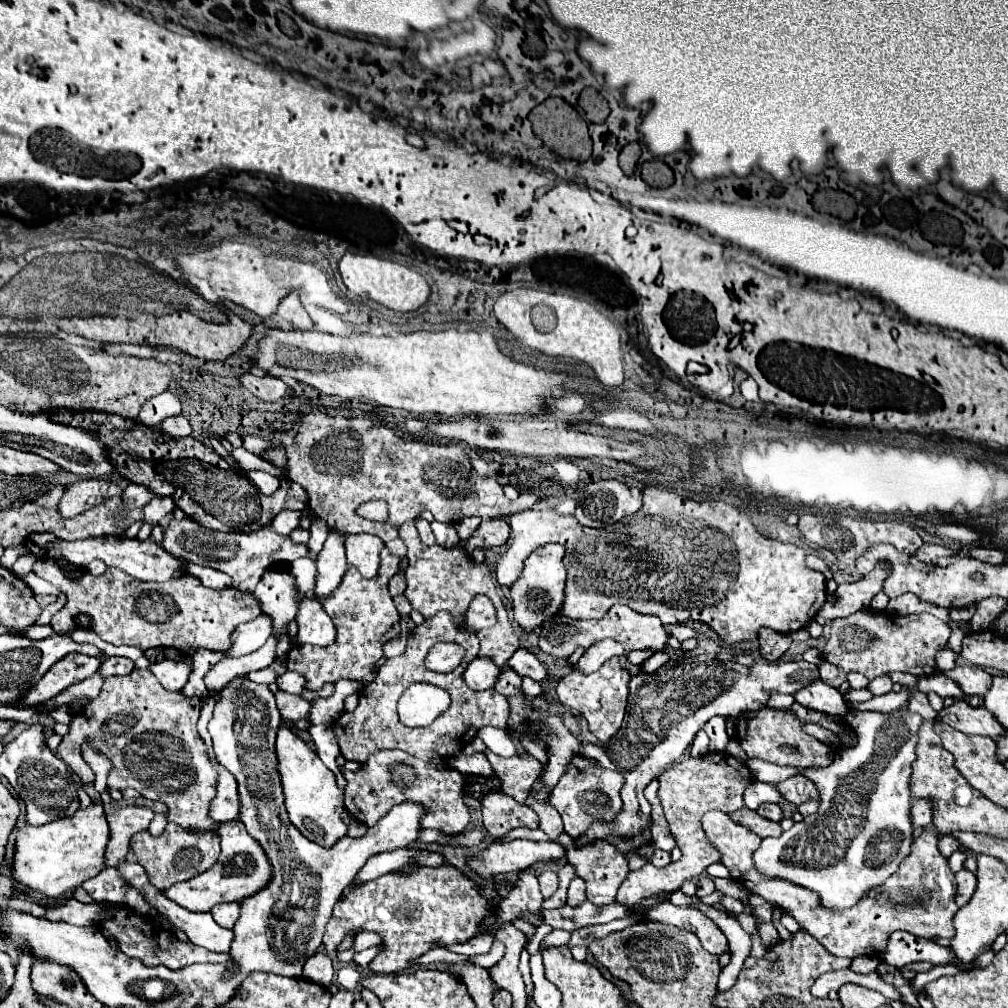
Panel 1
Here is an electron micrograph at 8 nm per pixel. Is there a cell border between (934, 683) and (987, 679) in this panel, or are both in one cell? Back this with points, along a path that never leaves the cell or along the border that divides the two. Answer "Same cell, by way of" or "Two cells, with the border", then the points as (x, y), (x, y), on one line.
Two cells, with the border (945, 673), (947, 676), (949, 676), (949, 678), (952, 678), (955, 682), (959, 683), (959, 686), (963, 689), (964, 695), (966, 695)

